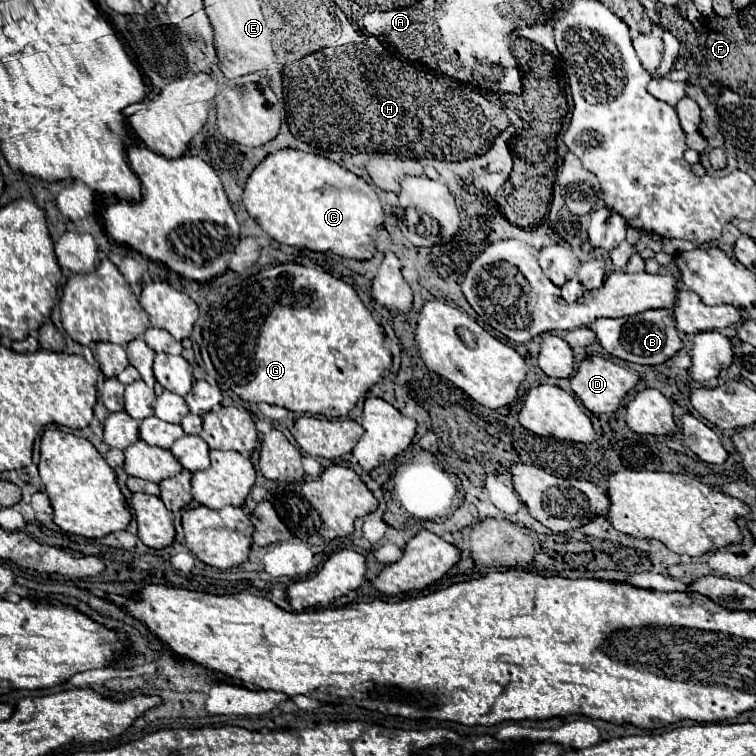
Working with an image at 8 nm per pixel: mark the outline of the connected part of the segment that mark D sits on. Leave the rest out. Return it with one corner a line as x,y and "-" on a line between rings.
586,357
578,371
570,377
572,383
572,391
580,397
580,401
584,403
586,409
590,409
592,413
614,413
620,407
622,397
636,387
638,383
638,375
634,371
628,371
624,367
620,367
614,361
608,361
604,357

